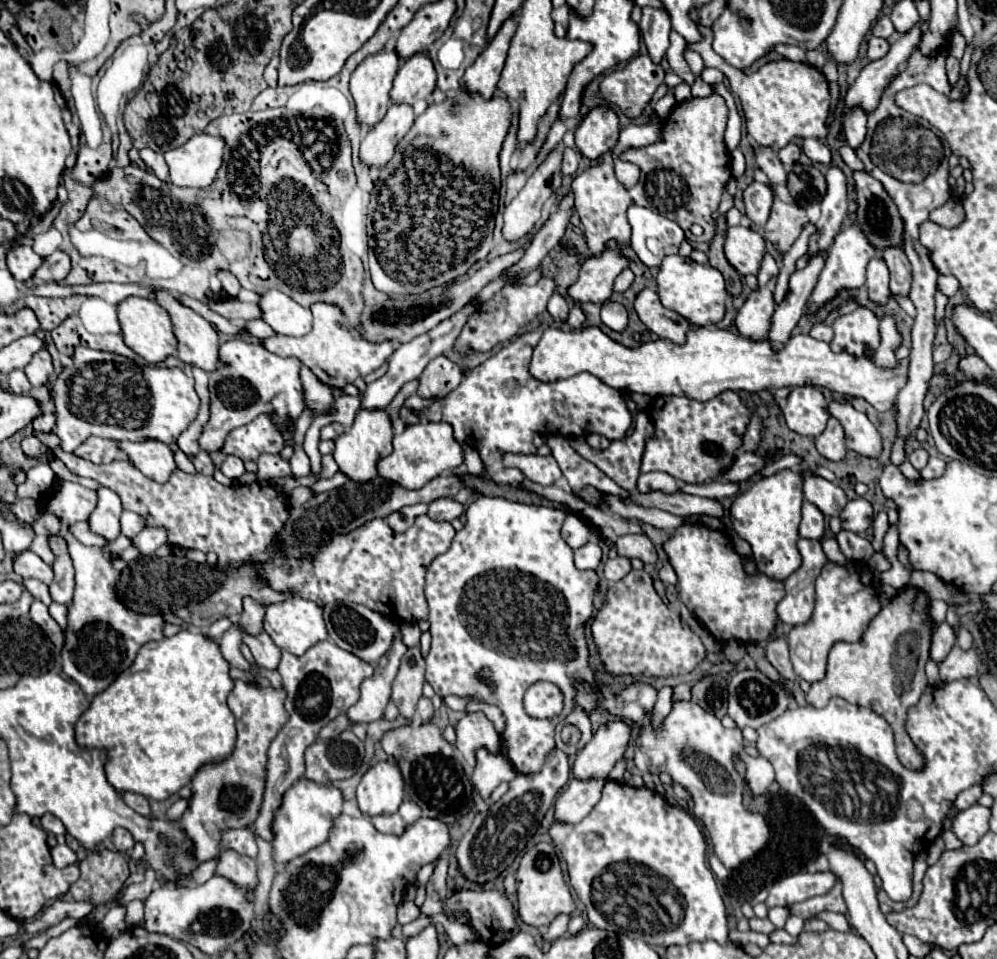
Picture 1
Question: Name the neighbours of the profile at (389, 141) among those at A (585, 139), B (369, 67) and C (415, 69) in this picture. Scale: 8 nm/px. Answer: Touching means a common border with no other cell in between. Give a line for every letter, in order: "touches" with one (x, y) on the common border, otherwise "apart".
A: apart
B: touches (380, 118)
C: touches (402, 102)

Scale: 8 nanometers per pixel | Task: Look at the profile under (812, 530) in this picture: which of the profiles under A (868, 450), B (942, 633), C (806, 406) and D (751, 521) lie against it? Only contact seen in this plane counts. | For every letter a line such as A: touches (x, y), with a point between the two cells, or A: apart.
A: apart
B: apart
C: apart
D: touches (800, 520)

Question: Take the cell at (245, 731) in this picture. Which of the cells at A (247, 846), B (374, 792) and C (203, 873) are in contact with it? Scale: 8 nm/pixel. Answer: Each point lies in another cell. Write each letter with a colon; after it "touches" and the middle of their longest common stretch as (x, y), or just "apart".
A: touches (227, 829)
B: apart
C: touches (206, 861)

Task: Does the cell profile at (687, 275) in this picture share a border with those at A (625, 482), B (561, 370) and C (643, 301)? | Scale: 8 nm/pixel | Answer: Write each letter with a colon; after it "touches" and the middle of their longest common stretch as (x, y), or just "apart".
A: apart
B: touches (706, 326)
C: touches (673, 309)

